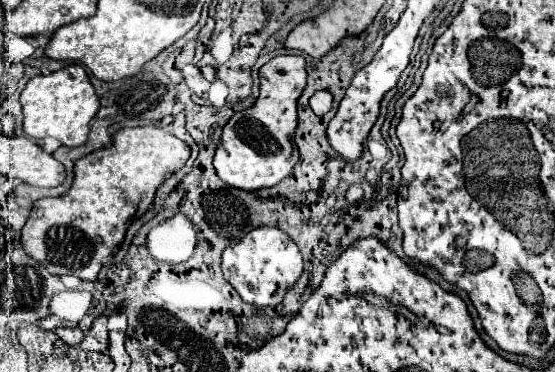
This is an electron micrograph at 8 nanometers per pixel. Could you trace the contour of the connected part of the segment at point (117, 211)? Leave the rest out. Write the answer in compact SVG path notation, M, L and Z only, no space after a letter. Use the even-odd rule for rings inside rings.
M158 126L118 130L112 136L112 144L108 148L94 150L92 154L86 154L84 158L76 160L74 184L66 194L56 198L40 198L34 202L20 238L26 254L38 260L54 276L72 274L78 276L80 280L96 280L102 262L124 240L128 222L136 216L142 216L152 206L156 190L164 182L166 174L180 170L188 158L190 158L188 144Z

